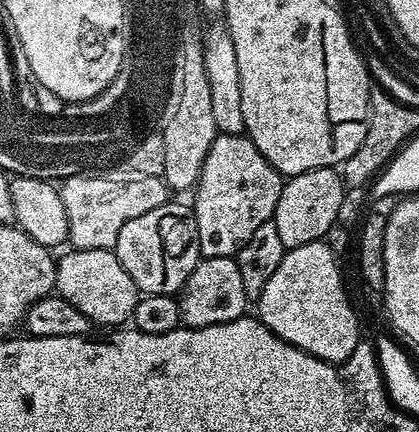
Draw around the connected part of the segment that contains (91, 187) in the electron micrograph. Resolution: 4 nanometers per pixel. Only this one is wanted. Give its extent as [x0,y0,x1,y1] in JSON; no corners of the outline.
[66,175,170,250]

